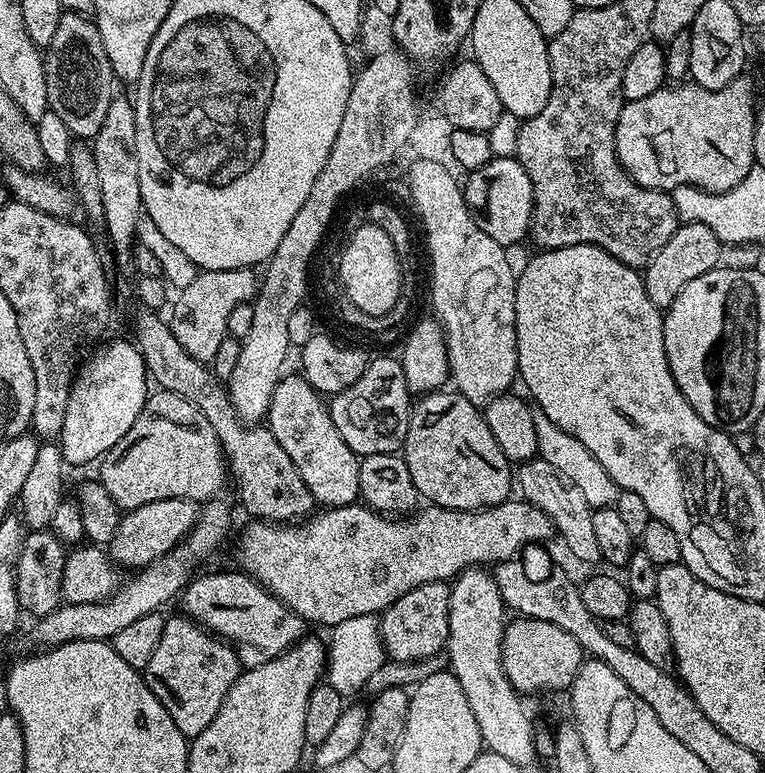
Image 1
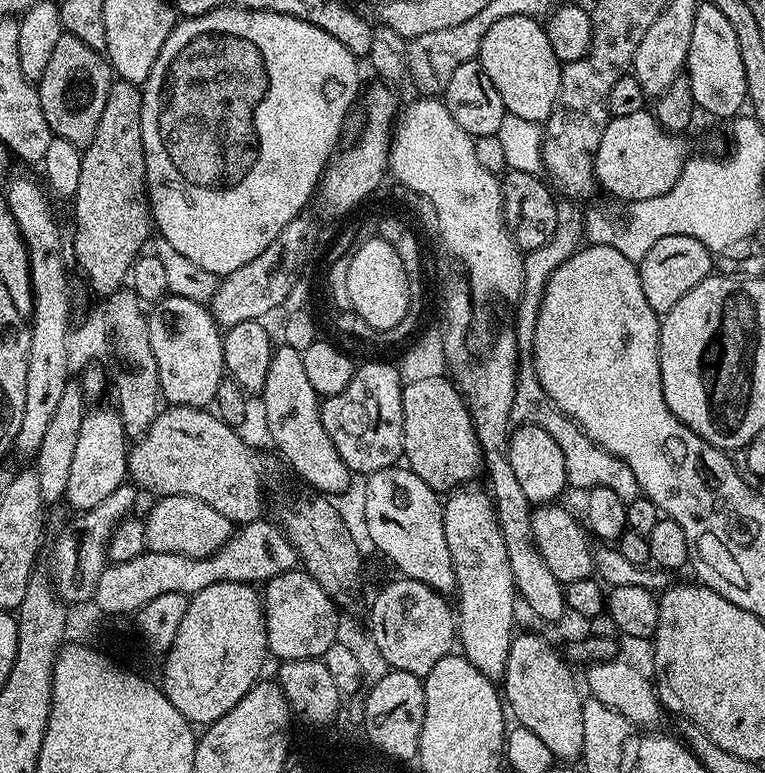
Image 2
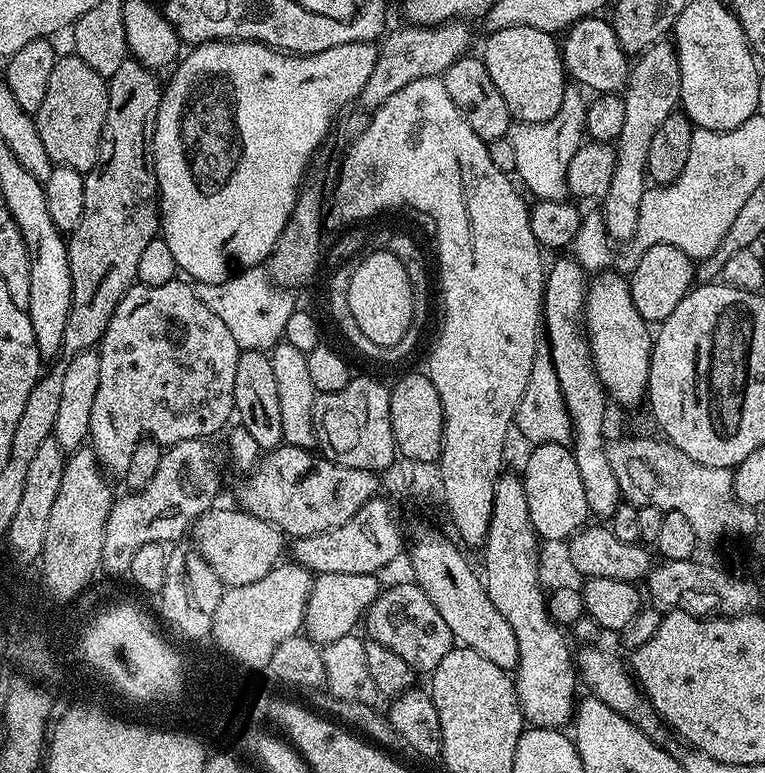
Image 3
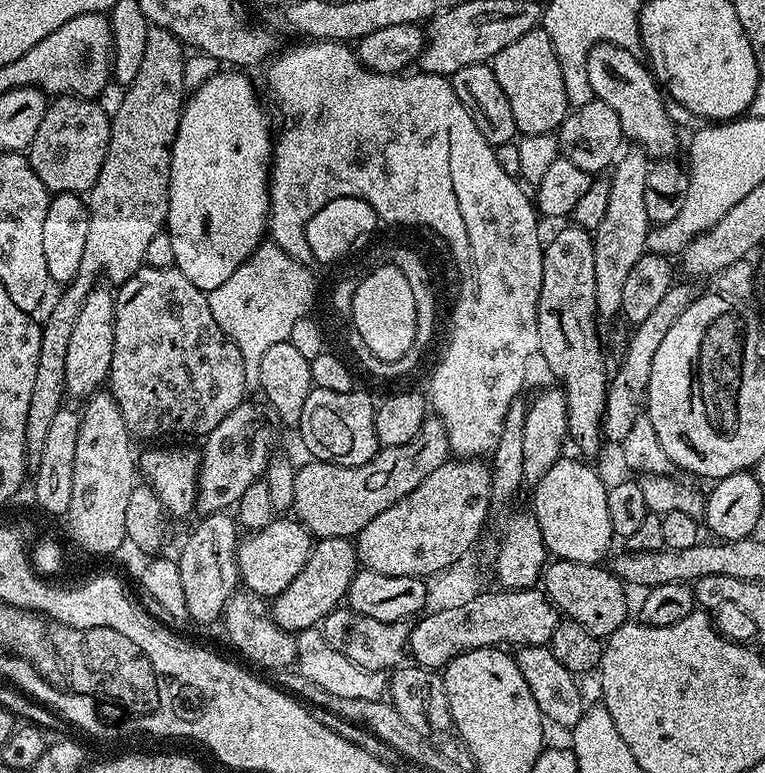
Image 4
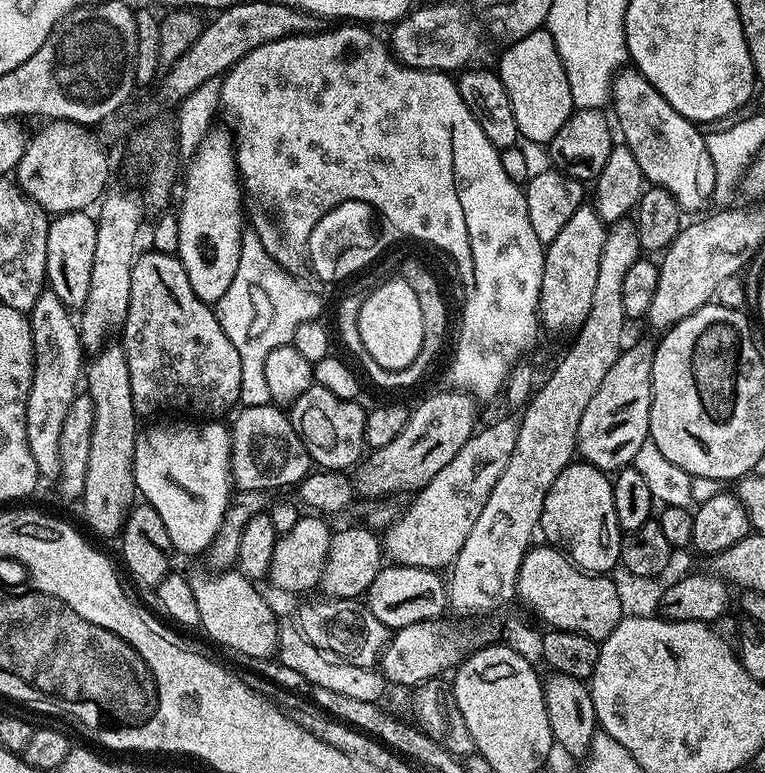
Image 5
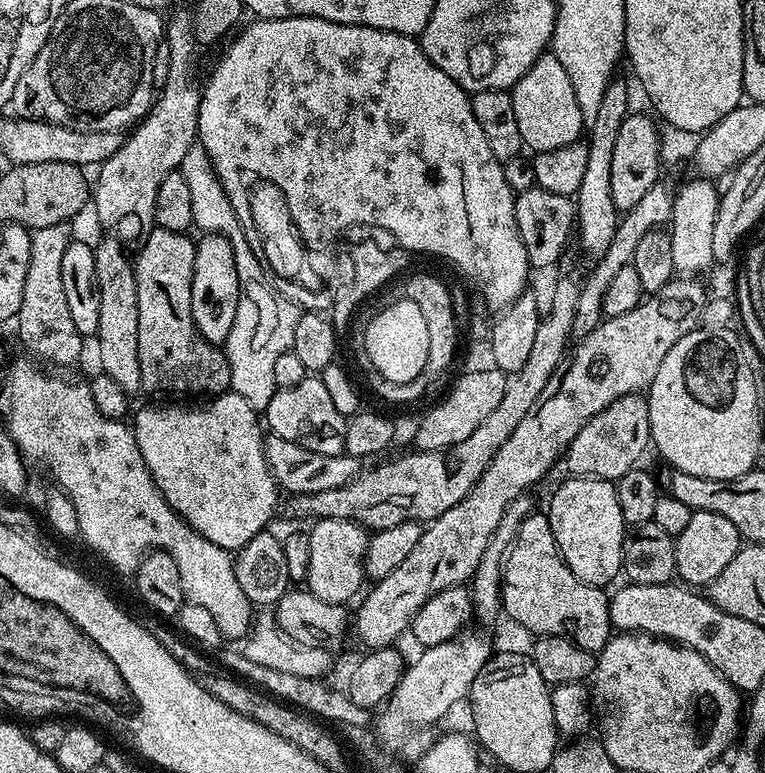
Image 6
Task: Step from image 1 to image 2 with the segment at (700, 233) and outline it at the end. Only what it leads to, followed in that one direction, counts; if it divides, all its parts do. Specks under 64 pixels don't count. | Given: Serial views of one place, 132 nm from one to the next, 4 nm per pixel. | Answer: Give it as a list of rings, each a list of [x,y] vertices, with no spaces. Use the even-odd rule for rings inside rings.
[[[672,234],[669,237],[659,238],[646,251],[646,256],[638,263],[642,278],[642,294],[646,294],[646,302],[657,314],[674,310],[678,302],[698,282],[702,282],[714,272],[714,252],[694,237],[686,234]]]

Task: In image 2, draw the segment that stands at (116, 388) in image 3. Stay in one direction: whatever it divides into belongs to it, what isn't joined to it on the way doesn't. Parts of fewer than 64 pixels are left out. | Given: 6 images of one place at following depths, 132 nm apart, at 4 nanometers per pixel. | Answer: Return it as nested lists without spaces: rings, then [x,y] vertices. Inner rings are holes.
[[[171,294],[151,305],[148,312],[150,346],[158,358],[162,396],[169,405],[207,409],[215,401],[218,386],[226,379],[222,329],[204,304]],[[88,410],[82,418],[82,430],[78,430],[78,443],[70,465],[70,479],[66,481],[64,491],[64,500],[73,508],[73,513],[89,512],[98,506],[98,502],[106,502],[128,476],[130,441],[124,434],[119,411],[111,411]]]

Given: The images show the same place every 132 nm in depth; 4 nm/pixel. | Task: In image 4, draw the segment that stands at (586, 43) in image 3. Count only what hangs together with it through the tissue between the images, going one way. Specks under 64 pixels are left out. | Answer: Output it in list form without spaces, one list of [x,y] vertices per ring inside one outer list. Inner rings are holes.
[[[595,44],[586,62],[586,72],[590,74],[590,90],[595,99],[606,102],[606,106],[618,114],[624,135],[636,143],[633,145],[639,146],[652,158],[675,157],[676,128],[664,105],[665,93],[662,88],[660,93],[660,88],[656,85],[657,77],[650,71],[649,65],[642,60],[640,64],[636,55],[633,49],[617,44]]]

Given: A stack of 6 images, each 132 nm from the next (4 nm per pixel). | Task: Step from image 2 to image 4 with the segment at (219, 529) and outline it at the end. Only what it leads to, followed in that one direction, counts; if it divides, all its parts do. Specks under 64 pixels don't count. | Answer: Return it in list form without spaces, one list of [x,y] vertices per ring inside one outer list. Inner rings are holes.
[[[273,518],[265,528],[257,532],[248,532],[236,545],[236,569],[240,571],[243,587],[261,598],[274,598],[282,594],[298,570],[306,566],[312,557],[314,537],[305,530],[304,525],[295,518]]]

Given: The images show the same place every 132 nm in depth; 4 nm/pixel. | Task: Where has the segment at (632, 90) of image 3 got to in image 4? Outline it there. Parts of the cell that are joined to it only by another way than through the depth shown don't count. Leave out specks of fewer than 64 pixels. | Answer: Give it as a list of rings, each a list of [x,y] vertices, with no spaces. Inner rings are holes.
[[[643,150],[625,151],[610,172],[610,203],[606,214],[594,230],[594,298],[596,314],[601,321],[621,315],[622,289],[634,262],[646,251],[650,221],[646,214],[646,174],[650,157]],[[628,152],[628,153],[627,153]]]

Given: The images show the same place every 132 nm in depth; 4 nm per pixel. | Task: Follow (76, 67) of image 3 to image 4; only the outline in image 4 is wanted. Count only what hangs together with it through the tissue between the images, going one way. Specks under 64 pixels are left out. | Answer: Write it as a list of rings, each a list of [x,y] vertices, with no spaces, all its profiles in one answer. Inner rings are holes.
[[[67,94],[57,95],[49,103],[42,126],[38,126],[38,134],[34,134],[32,147],[26,152],[29,166],[38,178],[42,178],[49,193],[87,194],[92,191],[102,170],[112,133],[109,109],[96,103],[100,102],[86,96]]]

